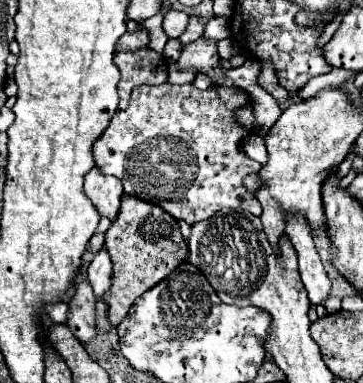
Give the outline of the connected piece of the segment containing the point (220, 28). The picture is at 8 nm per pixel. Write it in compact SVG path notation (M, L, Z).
M212 17L206 27L204 27L204 35L202 39L206 41L220 41L230 37L230 19L226 17Z

